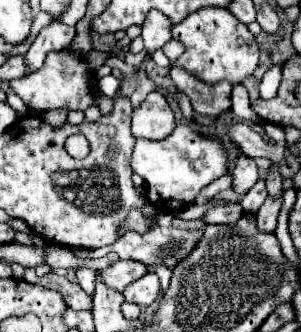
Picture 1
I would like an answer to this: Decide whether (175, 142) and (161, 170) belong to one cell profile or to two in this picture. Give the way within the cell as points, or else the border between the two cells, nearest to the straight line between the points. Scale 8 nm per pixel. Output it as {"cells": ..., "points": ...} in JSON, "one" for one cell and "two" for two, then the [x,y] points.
{"cells":"one","points":[[166,156]]}

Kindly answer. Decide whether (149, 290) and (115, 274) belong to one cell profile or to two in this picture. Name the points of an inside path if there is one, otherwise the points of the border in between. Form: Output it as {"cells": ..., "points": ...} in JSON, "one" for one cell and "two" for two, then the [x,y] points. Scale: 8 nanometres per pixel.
{"cells":"two","points":[[123,292],[131,282],[139,280],[139,278],[142,278],[151,271]]}

